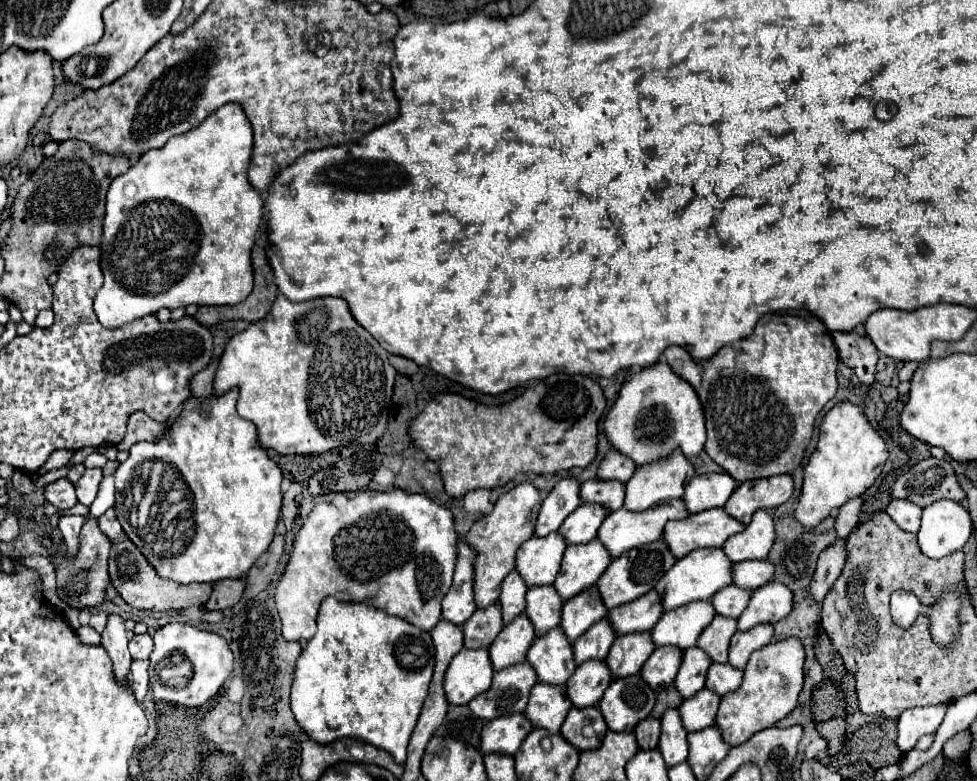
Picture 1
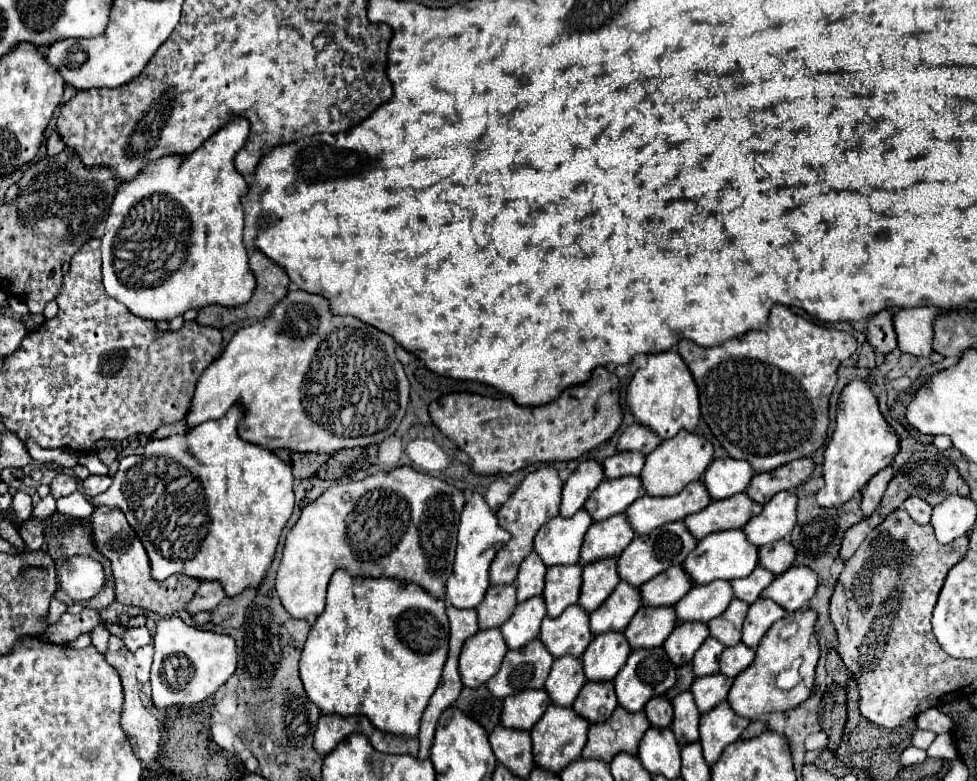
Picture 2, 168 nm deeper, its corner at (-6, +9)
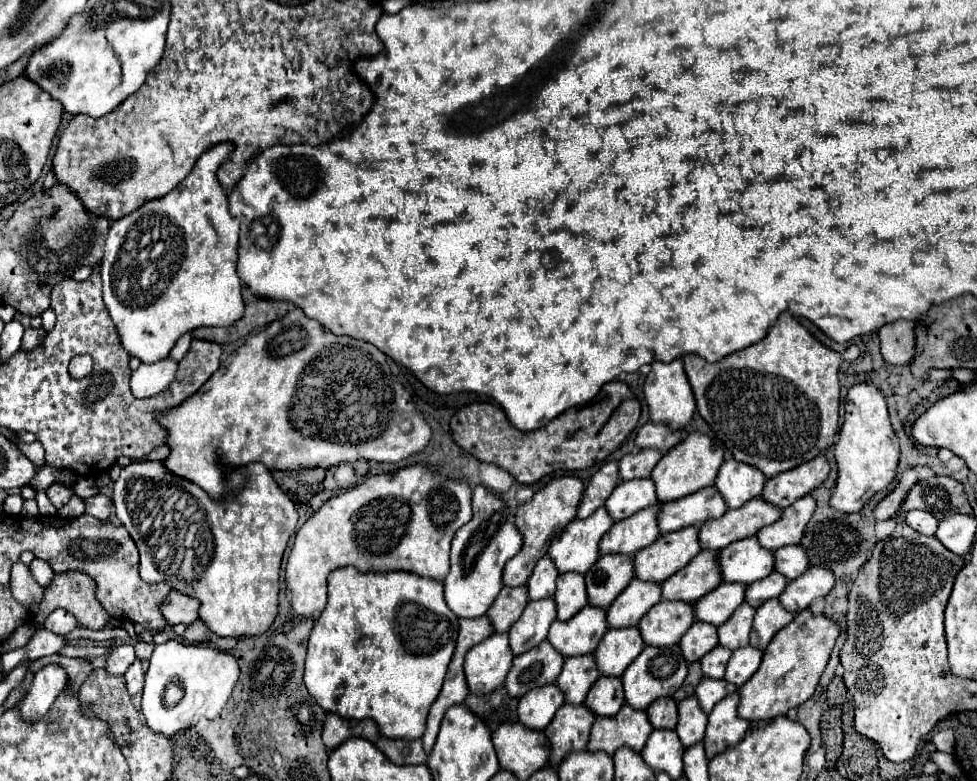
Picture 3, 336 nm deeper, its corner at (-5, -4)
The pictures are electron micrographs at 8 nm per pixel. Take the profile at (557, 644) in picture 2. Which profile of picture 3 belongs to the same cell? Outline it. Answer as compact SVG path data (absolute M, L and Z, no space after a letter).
M586 605L580 613L576 613L568 621L554 621L550 627L548 641L558 649L564 657L594 653L600 639L608 631L606 611L600 607Z

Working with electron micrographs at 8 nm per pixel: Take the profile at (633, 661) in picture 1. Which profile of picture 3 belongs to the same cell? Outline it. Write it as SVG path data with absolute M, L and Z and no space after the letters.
M660 601L644 615L638 627L646 645L668 647L678 643L694 621L694 603Z

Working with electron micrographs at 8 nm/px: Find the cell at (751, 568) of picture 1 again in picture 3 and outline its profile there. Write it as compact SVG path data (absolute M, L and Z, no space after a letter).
M790 545L790 547L780 547L774 551L776 557L776 569L788 579L800 577L808 569L808 555L800 545Z

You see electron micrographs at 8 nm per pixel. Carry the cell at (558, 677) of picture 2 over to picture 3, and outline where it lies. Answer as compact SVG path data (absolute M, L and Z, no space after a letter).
M578 655L578 657L566 657L564 669L558 675L556 683L564 691L568 703L584 703L590 687L600 677L598 665L594 661L594 655Z

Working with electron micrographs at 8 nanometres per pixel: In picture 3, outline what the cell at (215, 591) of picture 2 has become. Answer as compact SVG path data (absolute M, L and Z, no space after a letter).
M170 591L168 597L160 603L160 611L168 621L168 625L176 625L176 623L190 625L198 619L198 601L178 591Z

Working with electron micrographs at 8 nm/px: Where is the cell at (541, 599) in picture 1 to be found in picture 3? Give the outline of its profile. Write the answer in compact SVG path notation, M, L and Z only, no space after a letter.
M562 573L556 583L556 607L558 619L568 621L574 613L578 613L584 605L588 605L584 575L580 573Z

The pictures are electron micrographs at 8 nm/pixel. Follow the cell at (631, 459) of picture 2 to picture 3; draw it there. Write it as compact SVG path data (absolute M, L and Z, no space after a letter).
M640 449L636 453L628 453L620 459L620 477L628 479L644 479L650 477L656 463L662 459L662 451L658 449Z

